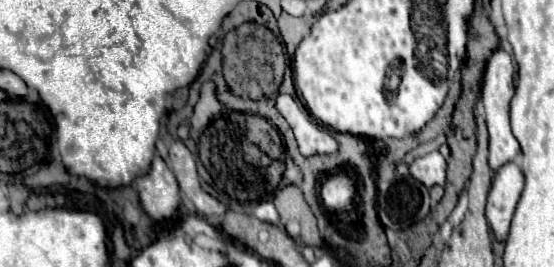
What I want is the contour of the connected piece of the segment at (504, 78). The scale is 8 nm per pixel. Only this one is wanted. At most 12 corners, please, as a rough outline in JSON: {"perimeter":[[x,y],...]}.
{"perimeter":[[501,47],[487,59],[481,101],[489,165],[519,155],[509,125],[515,67]]}

